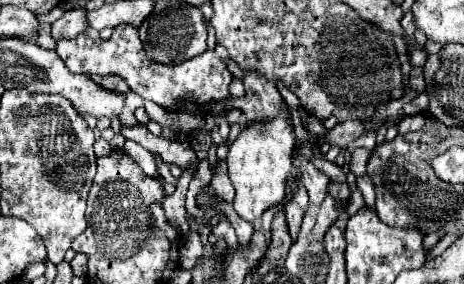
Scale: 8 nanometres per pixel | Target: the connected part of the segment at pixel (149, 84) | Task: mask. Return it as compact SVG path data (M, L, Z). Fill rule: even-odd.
M118 25L116 33L112 33L108 41L100 41L100 43L93 41L86 33L70 41L62 39L56 43L56 53L72 73L84 73L84 75L116 73L122 79L126 79L132 91L138 93L142 99L150 99L166 109L176 109L178 105L184 105L182 101L210 103L210 101L224 99L228 97L230 83L234 79L234 75L226 69L226 63L218 59L214 51L206 51L204 55L174 67L154 63L144 55L144 47L138 39L138 27L132 25Z

